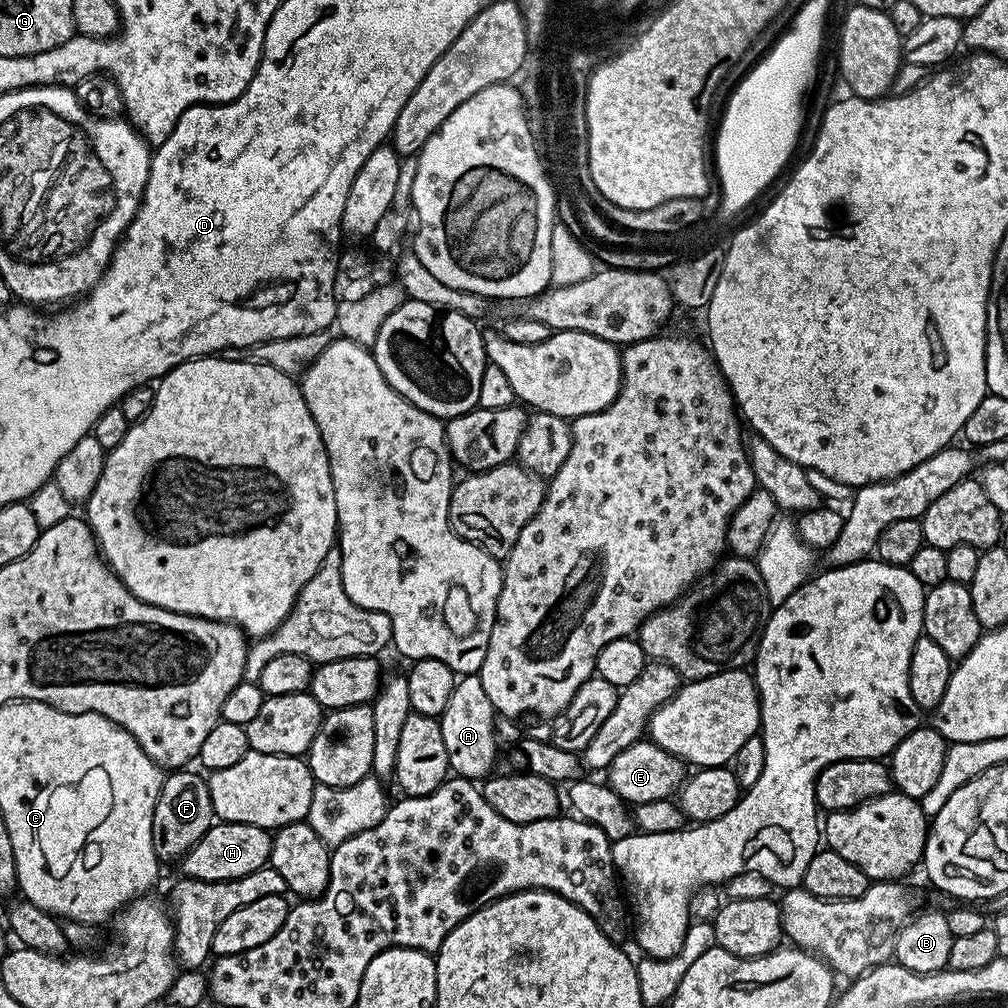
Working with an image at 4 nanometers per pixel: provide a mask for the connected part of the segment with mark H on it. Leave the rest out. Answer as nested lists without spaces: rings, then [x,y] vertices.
[[[242,822],[226,824],[213,823],[206,834],[179,861],[183,875],[189,880],[205,880],[206,882],[222,882],[234,878],[246,878],[246,874],[254,874],[254,870],[265,867],[270,858],[273,833],[267,828],[246,826]]]

